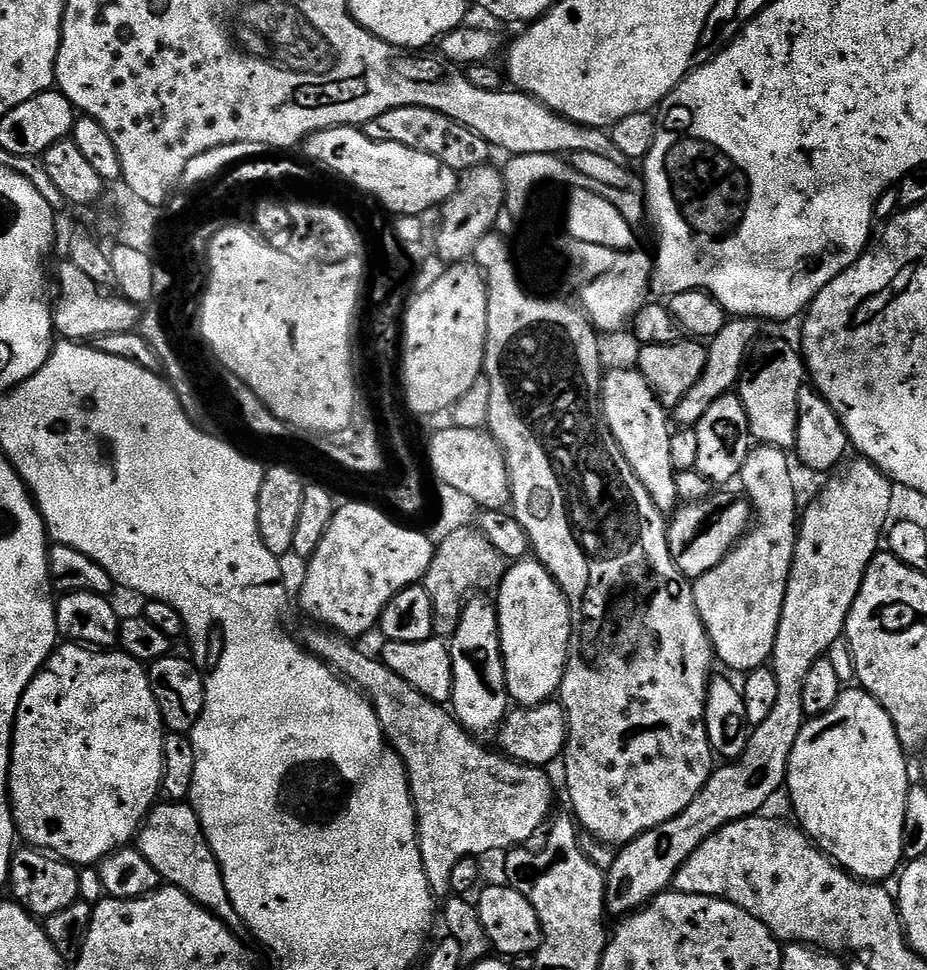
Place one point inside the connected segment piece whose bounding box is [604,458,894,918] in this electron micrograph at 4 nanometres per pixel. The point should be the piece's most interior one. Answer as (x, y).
(836, 539)

